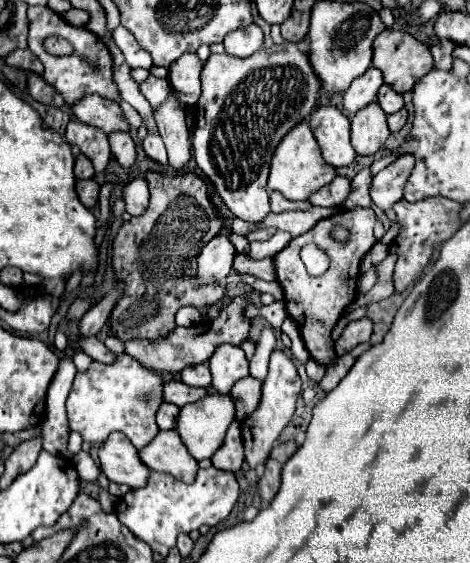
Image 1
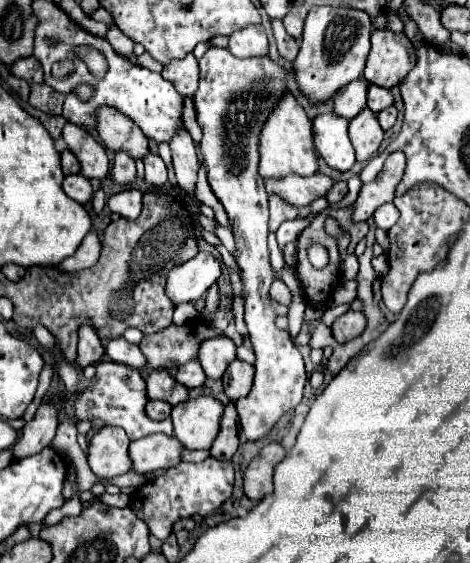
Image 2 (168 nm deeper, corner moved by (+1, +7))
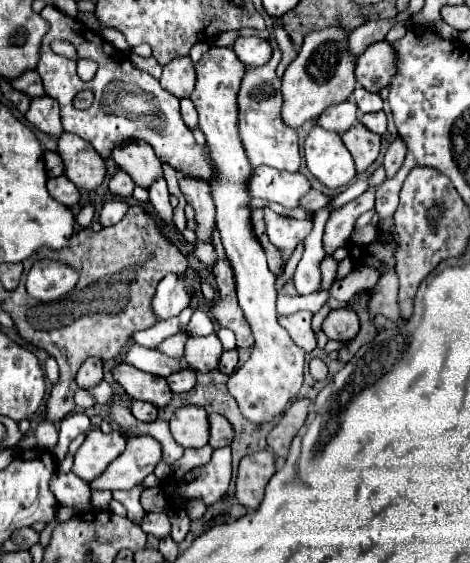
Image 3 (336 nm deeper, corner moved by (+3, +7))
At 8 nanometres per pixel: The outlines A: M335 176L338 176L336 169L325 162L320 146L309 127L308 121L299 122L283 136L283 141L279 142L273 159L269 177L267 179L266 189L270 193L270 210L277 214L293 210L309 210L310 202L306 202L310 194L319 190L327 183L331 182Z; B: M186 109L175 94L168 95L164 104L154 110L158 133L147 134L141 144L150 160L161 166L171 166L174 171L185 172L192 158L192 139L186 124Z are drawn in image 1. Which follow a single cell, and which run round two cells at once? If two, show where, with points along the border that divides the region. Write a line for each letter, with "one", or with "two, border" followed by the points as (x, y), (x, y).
A: two, border (270, 193), (275, 190), (289, 199), (305, 201)
B: two, border (158, 132), (165, 146), (168, 163)

